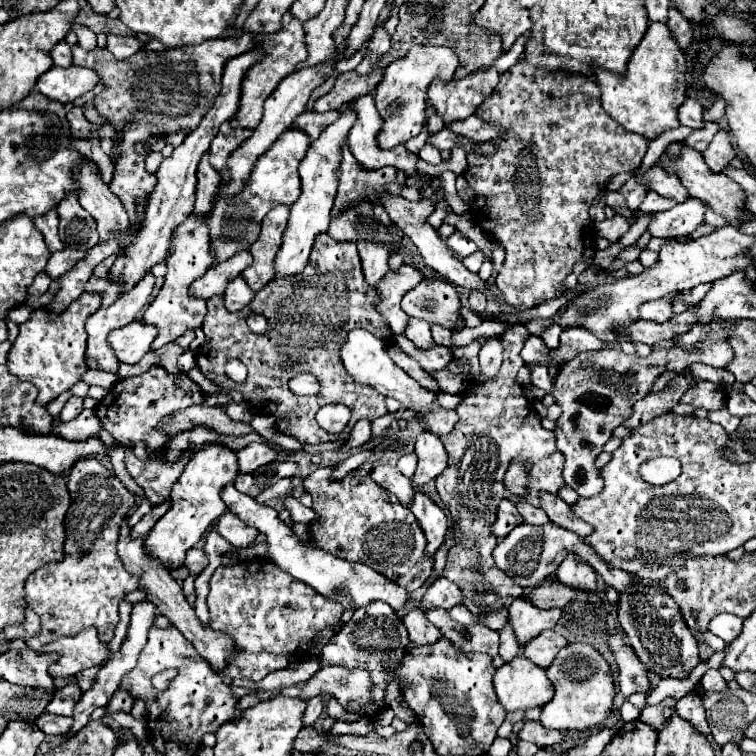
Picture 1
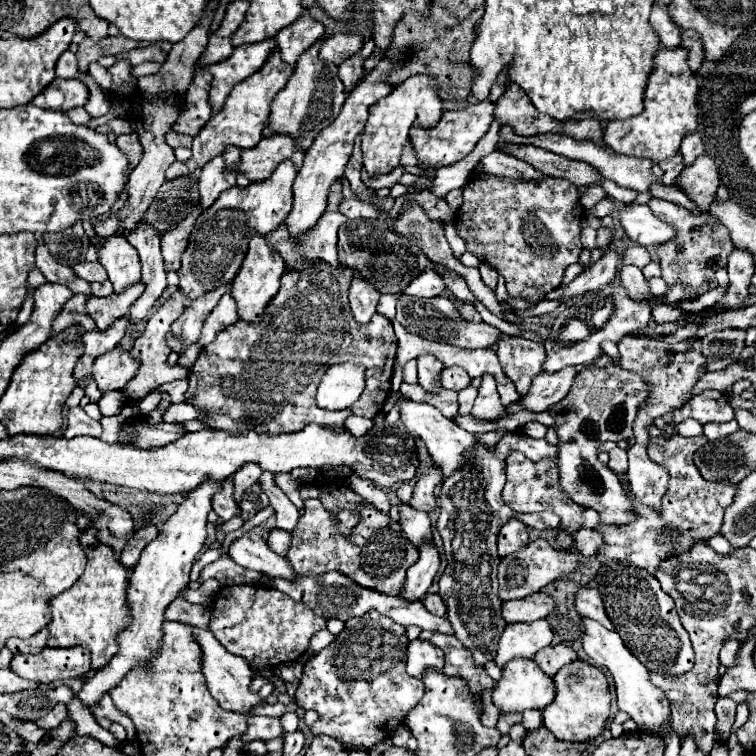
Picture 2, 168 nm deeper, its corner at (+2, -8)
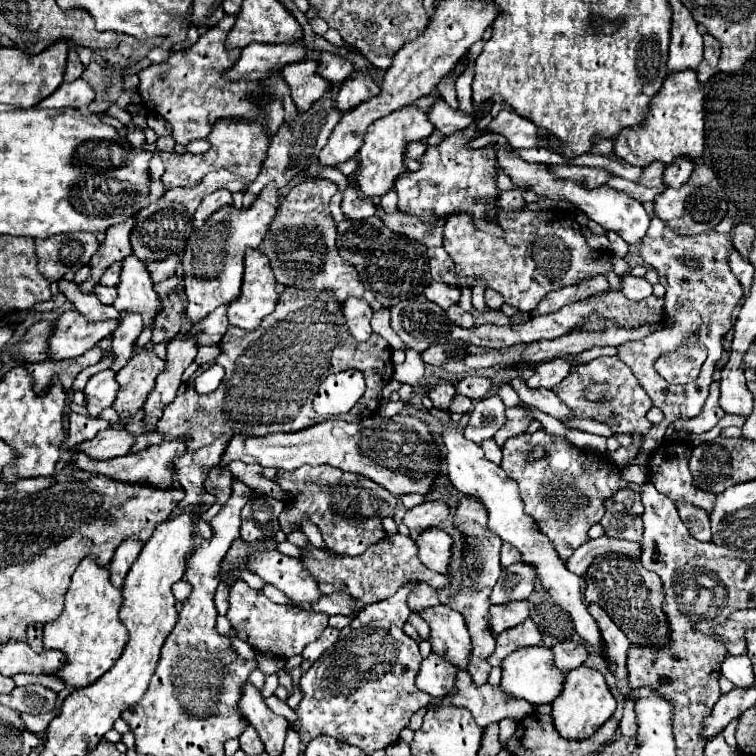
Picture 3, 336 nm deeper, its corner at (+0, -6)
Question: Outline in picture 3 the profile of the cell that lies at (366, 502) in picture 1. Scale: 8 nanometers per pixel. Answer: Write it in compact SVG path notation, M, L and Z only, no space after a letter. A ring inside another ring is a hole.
M398 532L386 534L380 542L372 544L364 554L352 556L352 558L338 556L338 554L330 552L328 548L316 548L312 544L306 544L302 548L300 560L302 560L302 566L318 582L318 588L322 594L334 592L334 590L346 590L346 594L350 594L358 602L358 610L362 610L364 604L380 602L380 600L396 594L396 590L400 586L404 586L408 578L422 580L426 584L430 584L432 588L444 588L448 584L448 578L444 574L432 572L426 566L422 566L422 562L418 560L416 542L410 536L402 536Z

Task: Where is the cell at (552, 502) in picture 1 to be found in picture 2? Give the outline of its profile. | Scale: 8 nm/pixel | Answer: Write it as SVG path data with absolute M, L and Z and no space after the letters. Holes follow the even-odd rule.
M582 528L580 534L576 534L576 550L584 558L596 558L596 552L602 544L602 536L598 536L596 530L586 530Z

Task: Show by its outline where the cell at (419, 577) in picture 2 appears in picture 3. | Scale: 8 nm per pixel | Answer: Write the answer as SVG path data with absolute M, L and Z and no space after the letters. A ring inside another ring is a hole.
M408 580L394 596L364 606L364 610L340 630L336 644L302 674L300 686L304 696L296 710L298 722L294 724L302 742L308 744L316 736L326 734L372 754L378 748L394 744L410 716L432 702L430 694L414 686L422 656L418 642L404 634L404 624L412 614L408 596L416 586L418 580Z

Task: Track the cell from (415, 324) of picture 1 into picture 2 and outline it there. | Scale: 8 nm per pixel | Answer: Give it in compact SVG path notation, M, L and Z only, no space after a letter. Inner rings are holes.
M424 354L418 358L418 384L426 392L440 392L440 372L442 372L442 362L436 356Z

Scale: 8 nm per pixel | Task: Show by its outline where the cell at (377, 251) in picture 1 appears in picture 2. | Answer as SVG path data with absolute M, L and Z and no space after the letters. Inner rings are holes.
M354 278L348 290L348 300L350 300L350 310L356 318L358 324L368 324L372 314L376 312L380 294L376 292L374 286L366 284L362 278Z

